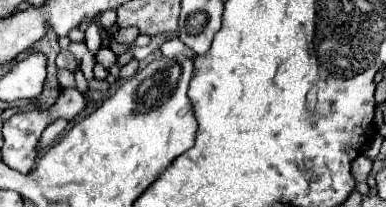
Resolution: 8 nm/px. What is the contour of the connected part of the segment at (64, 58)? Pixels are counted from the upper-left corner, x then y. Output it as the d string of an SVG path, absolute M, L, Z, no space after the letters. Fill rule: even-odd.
M61 50L55 62L58 68L69 69L70 71L74 71L78 68L74 56L68 50Z

